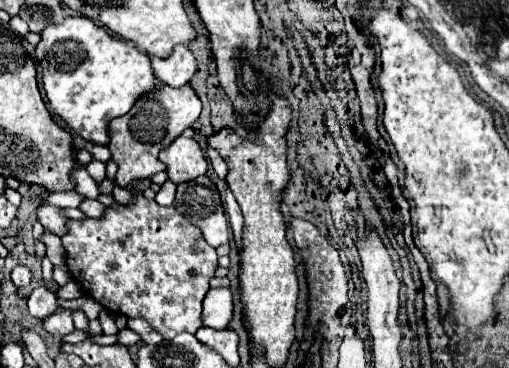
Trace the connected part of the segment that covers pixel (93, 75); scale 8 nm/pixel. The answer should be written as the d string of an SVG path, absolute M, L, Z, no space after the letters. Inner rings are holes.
M67 17L63 23L53 23L41 33L41 43L37 45L35 59L43 71L43 89L47 93L51 109L83 139L107 145L109 143L109 121L125 115L139 97L153 93L157 89L155 75L151 69L149 55L139 51L129 41L119 41L111 37L103 27L95 25L87 17Z

